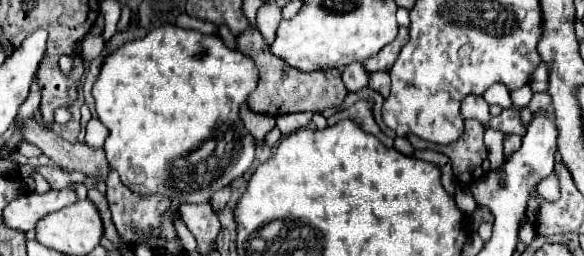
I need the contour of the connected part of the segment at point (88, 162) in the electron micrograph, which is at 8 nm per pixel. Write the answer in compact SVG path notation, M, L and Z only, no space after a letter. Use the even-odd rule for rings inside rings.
M33 82L27 100L25 100L23 106L19 108L19 124L21 124L23 136L25 136L31 144L35 144L47 158L51 158L57 166L61 166L61 168L65 168L65 170L69 170L69 172L73 172L73 170L75 170L75 172L83 172L83 174L87 174L89 178L97 178L99 174L105 178L105 176L109 174L109 164L107 164L105 152L103 152L101 148L97 150L97 148L91 148L91 146L87 146L87 144L71 144L71 142L67 142L67 140L63 140L61 136L57 136L53 130L45 128L45 126L37 126L37 124L31 120L31 116L33 116L35 110L39 108L39 100L41 100L41 90L39 90L39 84Z

